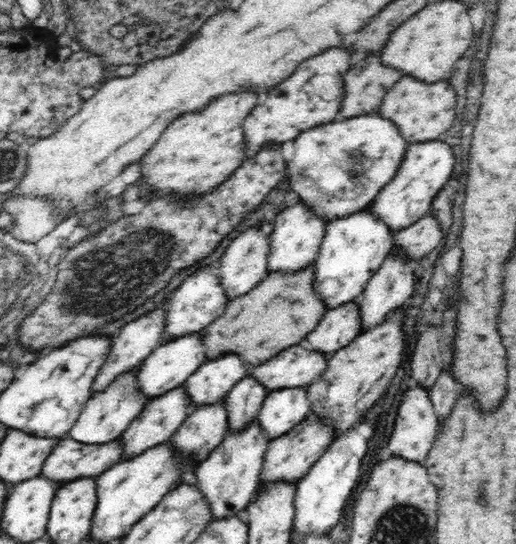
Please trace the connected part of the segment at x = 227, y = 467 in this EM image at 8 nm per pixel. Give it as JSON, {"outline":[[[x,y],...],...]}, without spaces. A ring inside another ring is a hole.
{"outline":[[[253,420],[245,430],[228,433],[221,444],[203,462],[197,464],[193,481],[209,503],[213,520],[243,515],[247,506],[253,502],[259,489],[259,476],[270,440],[262,432],[258,420]]]}

